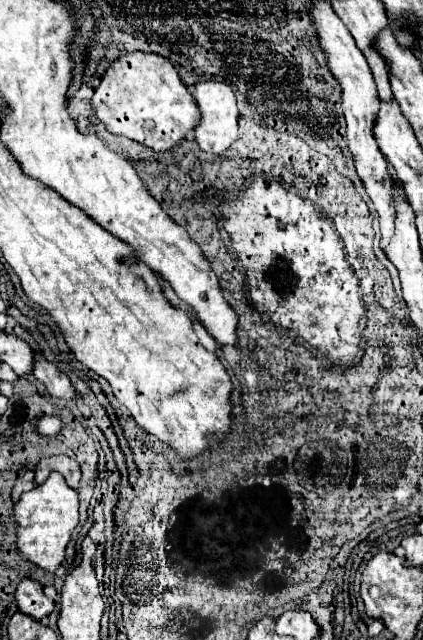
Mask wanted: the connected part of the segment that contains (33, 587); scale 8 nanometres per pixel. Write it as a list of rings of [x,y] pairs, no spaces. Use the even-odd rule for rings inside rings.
[[[30,578],[20,582],[20,586],[16,590],[16,602],[18,602],[20,612],[24,612],[36,620],[50,616],[54,610],[54,602],[50,598],[46,598],[42,592],[42,586]]]

